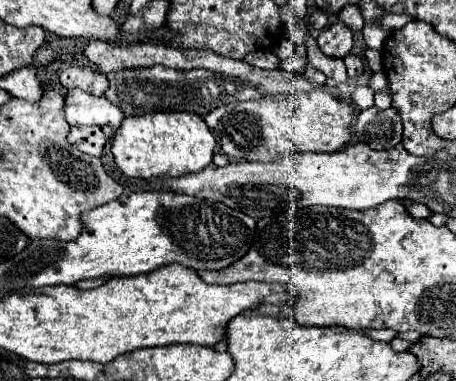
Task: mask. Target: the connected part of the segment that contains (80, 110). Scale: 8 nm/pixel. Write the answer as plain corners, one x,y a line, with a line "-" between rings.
69,90
63,112
71,126
75,124
97,124
117,130
125,118
123,110
107,98
97,98
81,90

